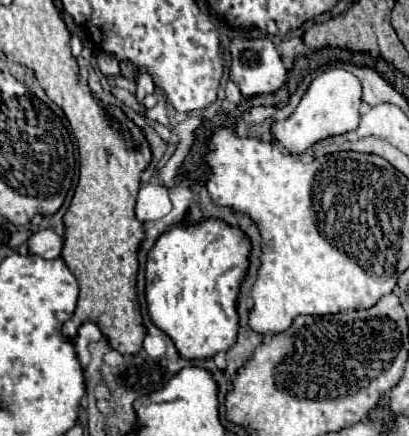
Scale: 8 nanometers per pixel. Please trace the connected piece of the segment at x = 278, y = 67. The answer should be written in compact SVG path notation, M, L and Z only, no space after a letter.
M235 38L229 46L231 52L231 68L233 68L233 82L239 86L243 96L257 96L265 92L275 92L285 84L287 70L281 62L281 56L273 42L269 38L257 38L257 40L243 40Z

